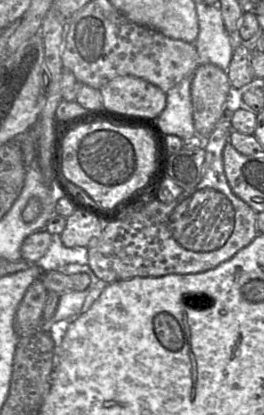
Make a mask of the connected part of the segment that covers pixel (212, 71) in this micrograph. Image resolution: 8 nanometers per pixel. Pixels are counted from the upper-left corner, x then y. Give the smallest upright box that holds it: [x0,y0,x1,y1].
[190,63,232,139]

